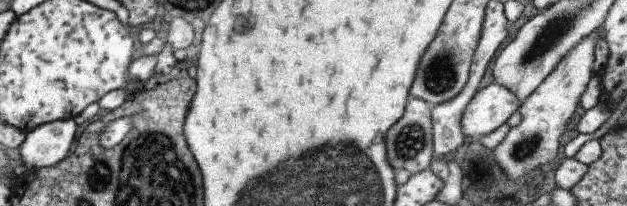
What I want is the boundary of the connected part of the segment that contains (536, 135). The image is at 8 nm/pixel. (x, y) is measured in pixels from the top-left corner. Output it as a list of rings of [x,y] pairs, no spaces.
[[[602,27],[582,38],[556,63],[554,70],[521,104],[521,123],[512,127],[506,138],[493,149],[494,158],[498,160],[498,164],[502,164],[504,172],[511,179],[518,182],[534,168],[555,163],[560,148],[560,136],[567,131],[566,124],[576,112],[580,96],[592,80],[595,50],[601,39],[605,40],[605,30]]]

